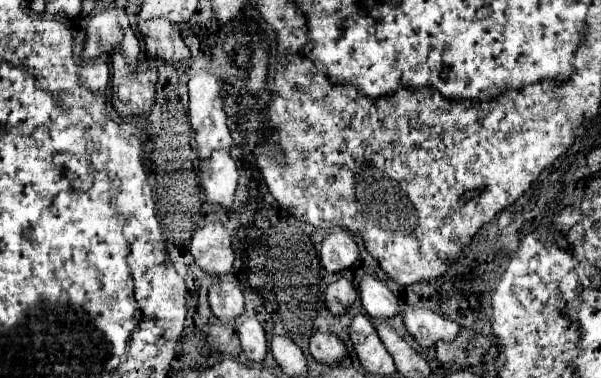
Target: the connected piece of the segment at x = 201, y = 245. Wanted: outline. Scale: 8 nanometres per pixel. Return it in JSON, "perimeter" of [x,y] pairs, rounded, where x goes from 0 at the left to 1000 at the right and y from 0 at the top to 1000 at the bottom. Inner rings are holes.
{"perimeter":[[[354,577],[338,603],[324,608],[314,661],[324,693],[348,725],[371,730],[388,714],[384,608],[368,577]]]}

